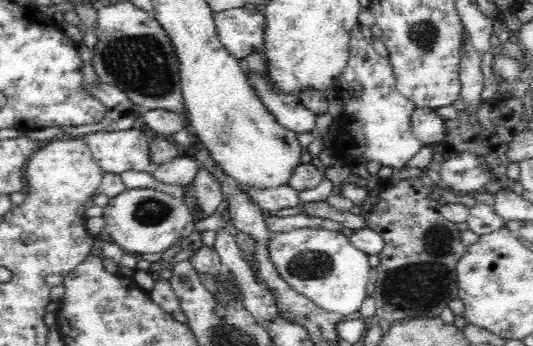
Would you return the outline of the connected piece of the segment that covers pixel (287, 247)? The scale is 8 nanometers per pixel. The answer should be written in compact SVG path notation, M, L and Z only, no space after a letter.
M309 227L294 228L286 232L271 230L269 254L276 271L288 282L290 287L298 294L310 299L316 306L330 313L346 317L348 314L358 312L364 304L364 300L368 297L366 284L368 284L369 272L372 269L369 263L369 255L352 246L350 238L346 238L341 232Z

